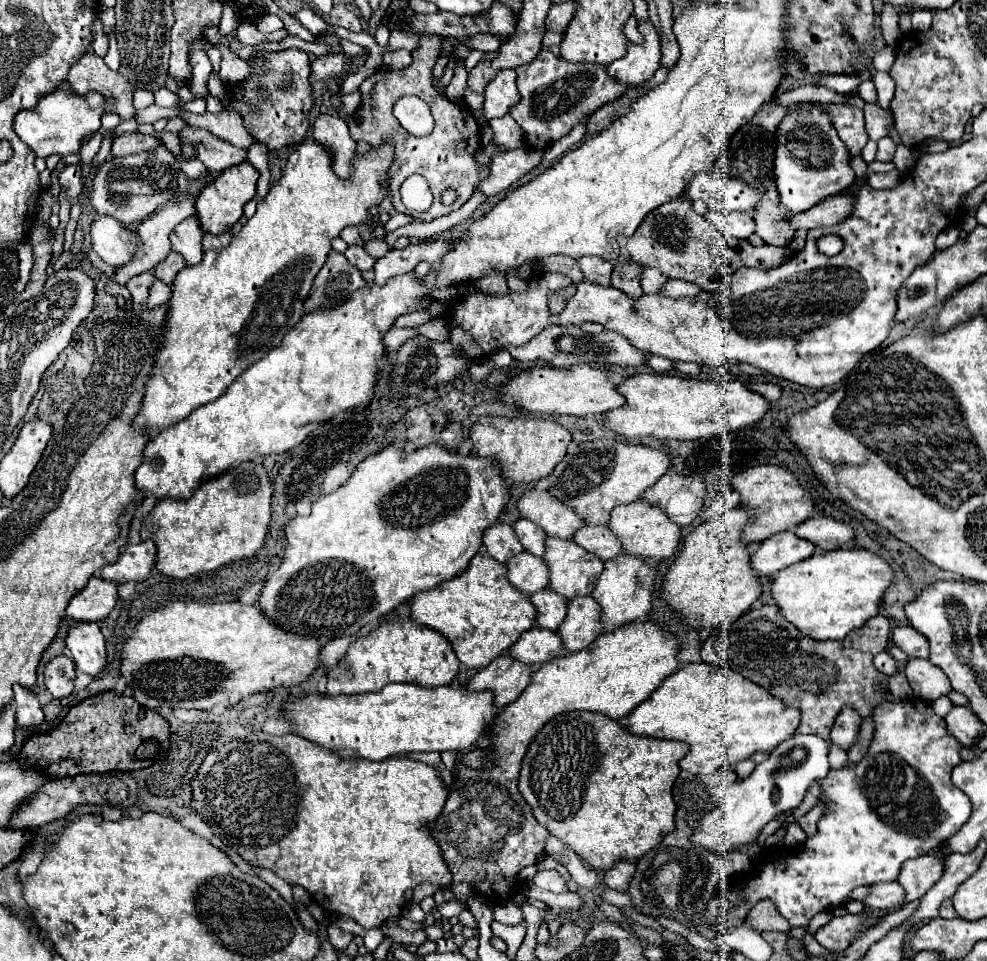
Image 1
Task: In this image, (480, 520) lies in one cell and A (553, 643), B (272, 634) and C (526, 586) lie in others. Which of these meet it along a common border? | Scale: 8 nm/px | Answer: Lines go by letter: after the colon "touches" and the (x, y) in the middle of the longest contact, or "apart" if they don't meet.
A: apart
B: touches (284, 629)
C: apart

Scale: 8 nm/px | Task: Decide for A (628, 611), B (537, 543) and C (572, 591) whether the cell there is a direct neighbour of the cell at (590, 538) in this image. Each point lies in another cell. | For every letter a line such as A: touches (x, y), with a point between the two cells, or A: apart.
A: touches (613, 557)
B: apart
C: touches (587, 551)

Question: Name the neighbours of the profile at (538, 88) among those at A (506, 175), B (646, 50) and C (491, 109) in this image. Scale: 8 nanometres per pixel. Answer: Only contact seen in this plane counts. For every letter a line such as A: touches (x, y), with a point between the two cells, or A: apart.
A: touches (534, 148)
B: touches (615, 78)
C: touches (517, 89)

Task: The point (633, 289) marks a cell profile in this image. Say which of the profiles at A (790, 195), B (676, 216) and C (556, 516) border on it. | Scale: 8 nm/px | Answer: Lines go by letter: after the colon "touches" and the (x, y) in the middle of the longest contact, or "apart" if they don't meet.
A: apart
B: touches (635, 261)
C: apart

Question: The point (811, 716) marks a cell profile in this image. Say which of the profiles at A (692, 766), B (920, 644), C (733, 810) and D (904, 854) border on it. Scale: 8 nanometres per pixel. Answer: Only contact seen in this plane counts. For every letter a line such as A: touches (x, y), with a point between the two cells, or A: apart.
A: touches (761, 687)
B: touches (890, 633)
C: touches (815, 735)
D: touches (877, 706)

